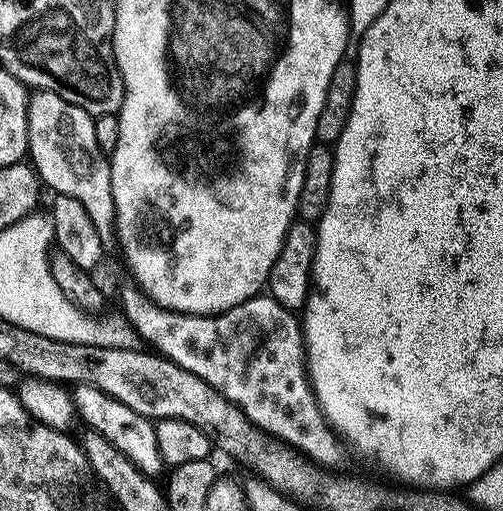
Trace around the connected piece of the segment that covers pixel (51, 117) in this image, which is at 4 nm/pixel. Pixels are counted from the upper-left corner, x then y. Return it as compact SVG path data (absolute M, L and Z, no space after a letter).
M35 89L26 103L26 144L32 169L43 187L51 186L55 195L72 196L88 208L96 228L105 231L114 224L112 176L107 154L96 144L94 118L84 108L68 104L56 92Z

